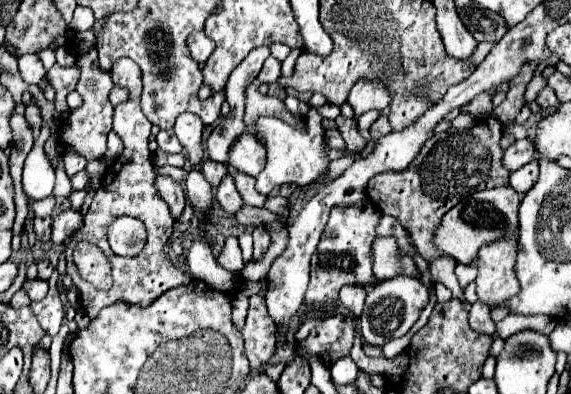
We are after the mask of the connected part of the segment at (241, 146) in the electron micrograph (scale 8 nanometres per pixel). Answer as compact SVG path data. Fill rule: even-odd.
M249 132L241 134L229 150L229 166L249 176L257 176L265 168L265 148Z

